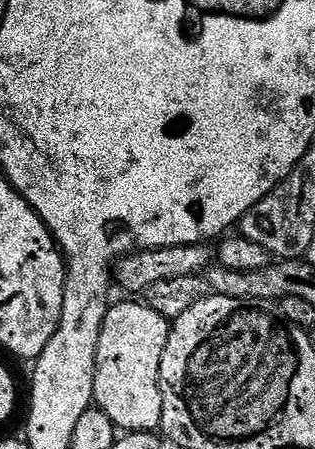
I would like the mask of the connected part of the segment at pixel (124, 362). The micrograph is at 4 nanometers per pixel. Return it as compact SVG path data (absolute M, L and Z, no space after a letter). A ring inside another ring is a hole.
M123 299L120 305L112 304L108 308L105 315L105 323L101 327L101 339L97 343L97 359L95 360L95 400L94 404L101 411L105 411L105 415L109 415L109 419L113 419L116 430L126 431L128 433L150 433L158 430L161 426L161 391L159 390L159 372L161 371L161 355L165 355L165 343L169 343L169 331L171 330L171 322L166 317L157 315L157 311L150 309L147 304L139 299Z

